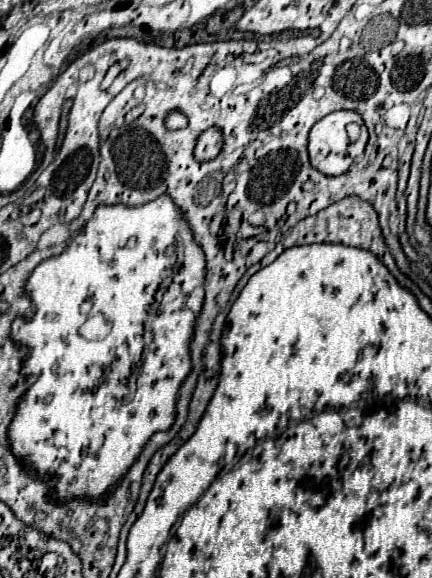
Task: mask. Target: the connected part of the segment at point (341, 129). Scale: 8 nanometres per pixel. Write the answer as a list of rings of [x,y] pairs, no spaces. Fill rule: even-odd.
[[[352,110],[332,112],[332,114],[324,116],[320,122],[316,122],[314,128],[310,130],[310,144],[308,144],[310,162],[312,162],[312,166],[314,166],[318,172],[322,172],[322,174],[326,174],[326,176],[340,176],[340,174],[348,172],[350,164],[352,164],[358,156],[362,156],[366,144],[368,144],[368,130],[366,130],[362,118],[360,118],[356,112],[352,112]],[[350,122],[358,122],[358,124],[362,126],[360,140],[356,140],[356,142],[350,140],[350,136],[348,136],[348,132],[346,132],[346,126],[348,126]]]

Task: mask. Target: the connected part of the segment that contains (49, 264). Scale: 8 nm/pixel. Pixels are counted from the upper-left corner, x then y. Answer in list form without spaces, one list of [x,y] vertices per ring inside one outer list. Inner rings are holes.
[[[162,194],[158,196],[156,200],[148,202],[148,204],[142,204],[142,206],[126,206],[126,204],[100,204],[92,218],[88,220],[88,224],[84,224],[84,228],[70,240],[70,244],[64,248],[62,254],[58,256],[52,256],[52,258],[46,258],[42,260],[34,270],[32,274],[28,276],[26,284],[24,284],[24,290],[32,302],[32,316],[30,320],[18,316],[12,326],[10,326],[10,338],[18,344],[18,346],[24,346],[28,348],[28,356],[22,360],[22,368],[20,368],[20,374],[22,376],[34,376],[34,384],[26,388],[24,396],[18,400],[16,404],[16,412],[14,412],[14,418],[8,426],[8,442],[10,442],[10,448],[12,448],[12,454],[16,456],[16,460],[20,460],[20,464],[28,470],[28,472],[34,472],[36,478],[40,480],[48,480],[48,478],[56,478],[54,486],[48,490],[48,496],[56,502],[56,504],[66,504],[68,500],[86,500],[86,502],[100,502],[104,496],[108,496],[114,488],[120,486],[120,482],[124,480],[124,476],[128,474],[128,468],[132,468],[132,464],[136,462],[136,458],[140,456],[140,452],[144,450],[146,442],[152,438],[152,434],[156,432],[166,432],[170,430],[170,426],[174,424],[176,420],[176,396],[178,396],[178,390],[182,386],[182,382],[186,380],[186,376],[190,374],[192,370],[192,360],[190,360],[190,342],[194,338],[194,330],[196,330],[196,320],[202,312],[202,306],[204,306],[204,268],[206,268],[206,256],[204,256],[204,250],[200,248],[200,244],[194,240],[194,234],[190,230],[190,224],[186,222],[186,216],[184,212],[176,206],[176,202],[168,196],[168,194]],[[166,278],[172,278],[172,284],[168,288],[162,290],[162,284]],[[158,302],[158,312],[156,312],[156,318],[152,322],[152,340],[146,344],[144,340],[144,324],[148,320],[148,314],[150,314],[150,306]],[[97,314],[103,314],[107,323],[111,324],[111,330],[109,334],[104,337],[104,340],[88,340],[84,336],[80,336],[80,326],[84,324],[90,317]],[[132,372],[138,372],[136,374],[136,382],[134,382],[134,388],[128,386],[128,380],[130,380],[130,374]]]

